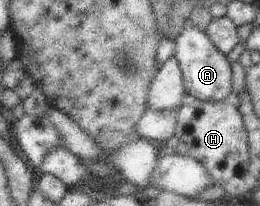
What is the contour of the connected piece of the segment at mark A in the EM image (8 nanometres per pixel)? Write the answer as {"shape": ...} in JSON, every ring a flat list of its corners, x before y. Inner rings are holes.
{"shape":[[189,22,174,43,174,55,182,70,184,87,193,99,223,101,233,92,232,64,213,46,204,32]]}

